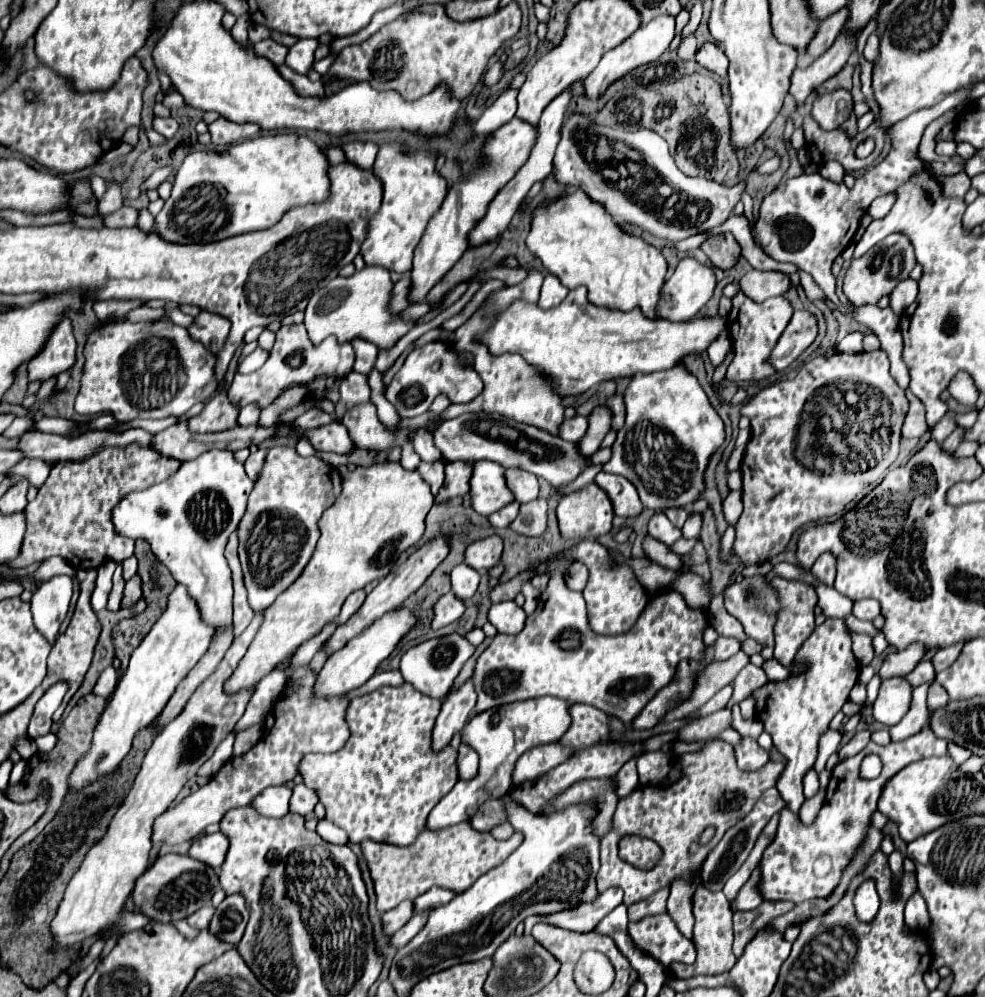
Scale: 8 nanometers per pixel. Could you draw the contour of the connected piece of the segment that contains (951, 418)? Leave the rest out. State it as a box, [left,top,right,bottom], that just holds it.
[930,410,958,442]

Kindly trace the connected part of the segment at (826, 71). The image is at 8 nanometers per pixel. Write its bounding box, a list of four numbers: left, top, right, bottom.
[790,36,856,106]

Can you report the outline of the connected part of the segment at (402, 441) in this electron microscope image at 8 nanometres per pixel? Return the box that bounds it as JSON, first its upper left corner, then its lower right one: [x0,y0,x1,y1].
[396,432,421,470]

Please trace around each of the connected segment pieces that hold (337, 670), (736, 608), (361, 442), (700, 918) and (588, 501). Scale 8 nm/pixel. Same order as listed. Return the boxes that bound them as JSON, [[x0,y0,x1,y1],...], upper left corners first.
[[314,608,414,698],[724,576,778,646],[342,402,394,452],[670,884,736,978],[556,482,612,540]]

